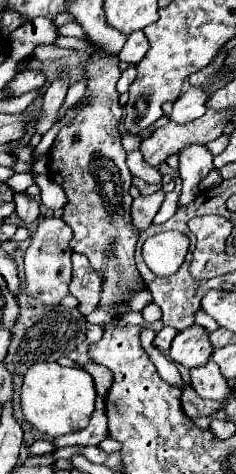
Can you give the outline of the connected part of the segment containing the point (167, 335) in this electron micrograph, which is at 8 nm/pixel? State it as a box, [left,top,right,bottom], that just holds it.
[154,326,178,352]

